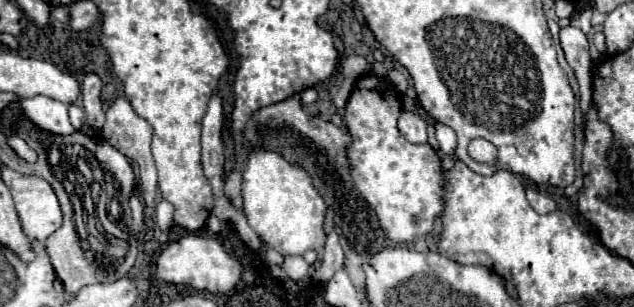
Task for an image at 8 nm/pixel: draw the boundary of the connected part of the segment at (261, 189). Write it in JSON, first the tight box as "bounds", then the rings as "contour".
{"bounds":[241,148,327,256],"contour":[[[251,148],[243,170],[241,192],[247,222],[267,246],[283,256],[303,256],[307,250],[323,250],[327,238],[323,232],[327,206],[303,166],[287,162],[279,152]]]}

